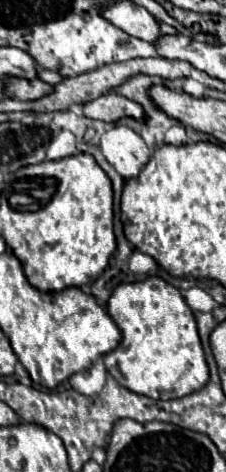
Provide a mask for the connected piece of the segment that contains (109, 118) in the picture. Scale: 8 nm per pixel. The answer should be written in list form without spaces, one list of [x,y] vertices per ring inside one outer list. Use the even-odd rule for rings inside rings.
[[[113,91],[103,93],[101,97],[83,103],[81,109],[83,109],[85,117],[93,117],[93,119],[107,121],[107,123],[113,123],[121,117],[135,117],[139,121],[145,119],[145,111],[139,103],[133,103]]]

